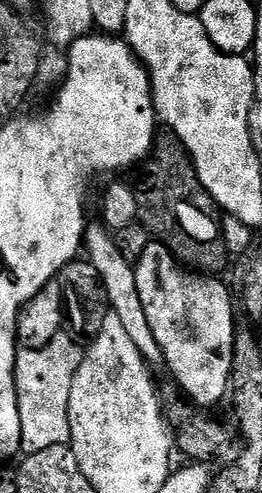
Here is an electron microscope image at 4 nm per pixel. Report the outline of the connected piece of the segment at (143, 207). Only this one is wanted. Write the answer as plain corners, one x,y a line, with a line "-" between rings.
167,129
156,132
156,140
152,142
152,152
148,154
142,166
139,168
140,180
134,183
136,200
138,201
138,219
144,224
149,236
155,242
164,244
169,249
175,249
177,263
197,273
203,273
209,277
219,276
224,266
230,263
228,250
224,247
220,237
221,216
218,214
216,202
210,197
208,190
202,185
198,177
196,167
188,155
186,145
175,133

